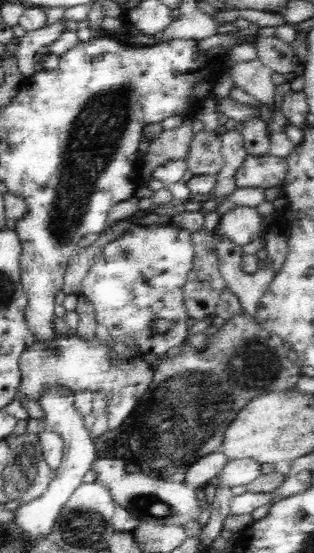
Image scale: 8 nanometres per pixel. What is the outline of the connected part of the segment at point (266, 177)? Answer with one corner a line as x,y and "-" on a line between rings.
248,155
236,172
237,188
271,188
281,186
289,168
287,160
272,155

